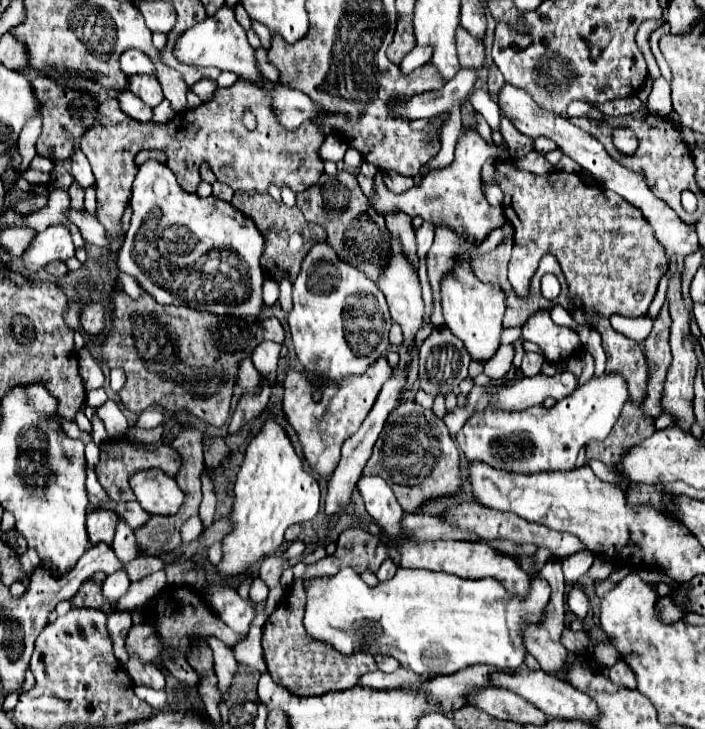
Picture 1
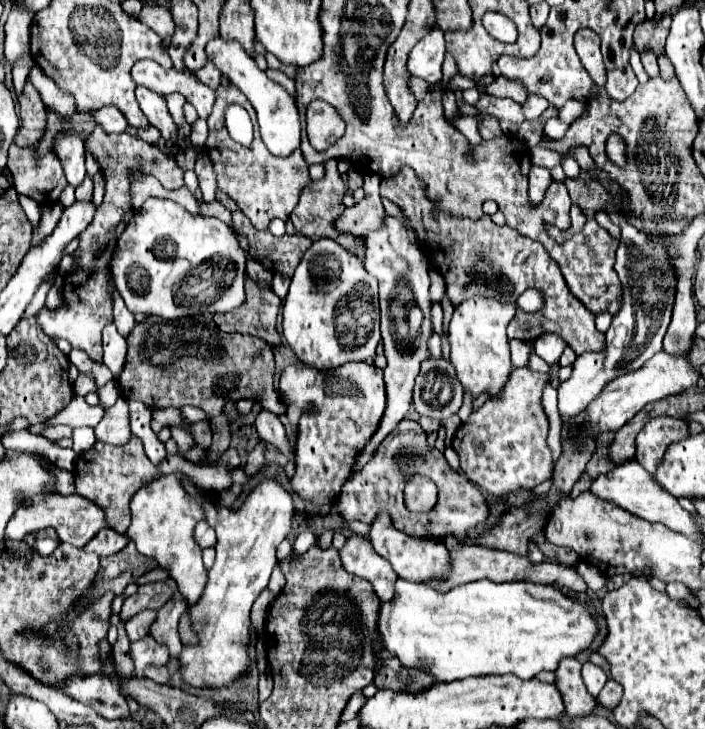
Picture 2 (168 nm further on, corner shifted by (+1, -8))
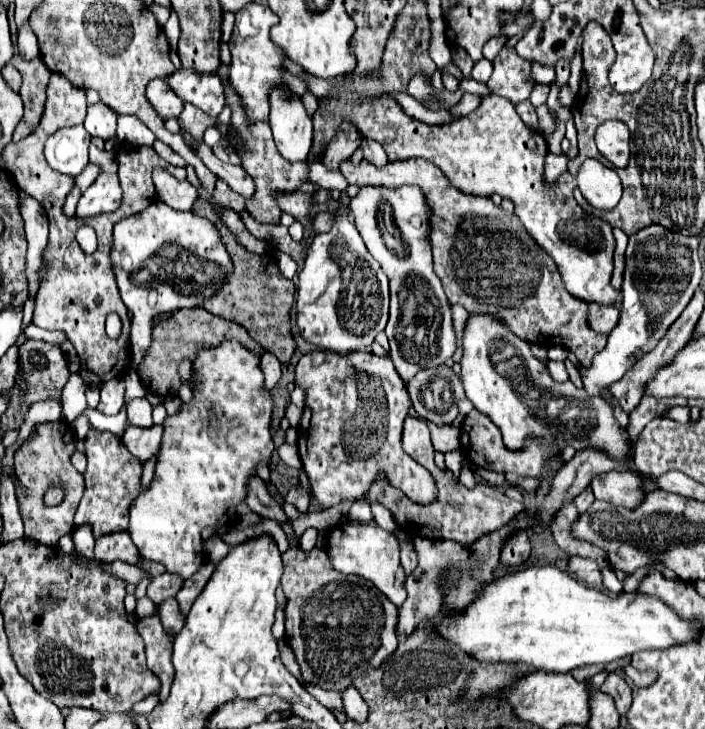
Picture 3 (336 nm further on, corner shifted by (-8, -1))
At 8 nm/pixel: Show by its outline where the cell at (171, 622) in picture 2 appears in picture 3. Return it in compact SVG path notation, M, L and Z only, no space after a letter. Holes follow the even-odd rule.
M207 561L207 563L203 563L203 565L199 567L199 571L197 571L191 579L185 581L183 589L181 589L179 595L177 595L177 601L179 601L179 607L181 607L183 615L189 613L193 601L199 597L199 593L201 593L203 587L207 585L209 577L213 575L213 571L215 571L215 563L213 563L213 561Z

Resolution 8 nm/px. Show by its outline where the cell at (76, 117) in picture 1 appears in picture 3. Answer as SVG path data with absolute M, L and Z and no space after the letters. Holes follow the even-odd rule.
M15 55L11 59L11 63L13 63L13 67L17 67L21 71L21 77L23 77L23 85L21 85L19 95L23 99L25 113L13 133L13 141L19 141L19 139L31 135L31 131L35 131L35 127L39 125L39 119L43 115L43 107L45 107L47 79L49 79L51 71L41 61L41 57L25 61L21 55Z

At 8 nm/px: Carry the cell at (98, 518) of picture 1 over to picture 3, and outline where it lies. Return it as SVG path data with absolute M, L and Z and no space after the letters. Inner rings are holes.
M119 531L115 535L103 535L103 539L97 539L95 559L103 563L123 561L123 563L135 565L139 561L139 553L135 551L135 545L131 543L131 537L127 535L127 531Z

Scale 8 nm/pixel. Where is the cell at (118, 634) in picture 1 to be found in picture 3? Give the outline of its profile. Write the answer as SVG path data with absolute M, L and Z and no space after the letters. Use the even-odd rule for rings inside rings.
M163 573L155 579L151 579L149 587L147 587L147 597L155 603L161 605L167 597L175 597L183 587L183 579L175 573Z

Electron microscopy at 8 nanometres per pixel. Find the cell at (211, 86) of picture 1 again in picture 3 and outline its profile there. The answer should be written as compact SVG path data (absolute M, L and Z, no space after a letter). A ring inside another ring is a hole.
M181 69L173 73L167 81L185 103L199 107L209 117L217 117L221 113L225 105L225 95L223 85L215 73L199 75L191 69Z

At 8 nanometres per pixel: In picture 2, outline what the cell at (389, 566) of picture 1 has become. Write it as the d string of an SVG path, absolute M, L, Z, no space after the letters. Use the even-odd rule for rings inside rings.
M350 536L346 546L340 550L342 566L360 578L372 582L380 602L394 598L394 584L398 576L394 574L390 562L386 562L372 546L364 546L364 536Z

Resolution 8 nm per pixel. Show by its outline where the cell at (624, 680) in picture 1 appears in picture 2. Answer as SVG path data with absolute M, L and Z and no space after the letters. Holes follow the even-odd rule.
M608 678L606 686L598 694L598 702L608 708L614 708L614 706L618 706L620 700L622 700L622 684L618 684L614 678Z

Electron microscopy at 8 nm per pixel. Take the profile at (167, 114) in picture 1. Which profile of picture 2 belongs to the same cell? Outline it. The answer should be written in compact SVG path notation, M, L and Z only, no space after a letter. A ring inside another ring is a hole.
M148 125L146 128L138 128L136 132L138 137L150 144L155 144L161 138L159 130L152 125Z

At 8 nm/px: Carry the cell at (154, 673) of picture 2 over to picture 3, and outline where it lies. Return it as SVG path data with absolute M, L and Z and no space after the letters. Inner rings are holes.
M159 611L151 617L139 619L137 631L145 641L145 653L147 653L147 667L159 677L161 689L159 699L165 699L171 689L173 679L173 667L171 667L171 651L173 651L173 639L167 635L165 627L161 625Z

